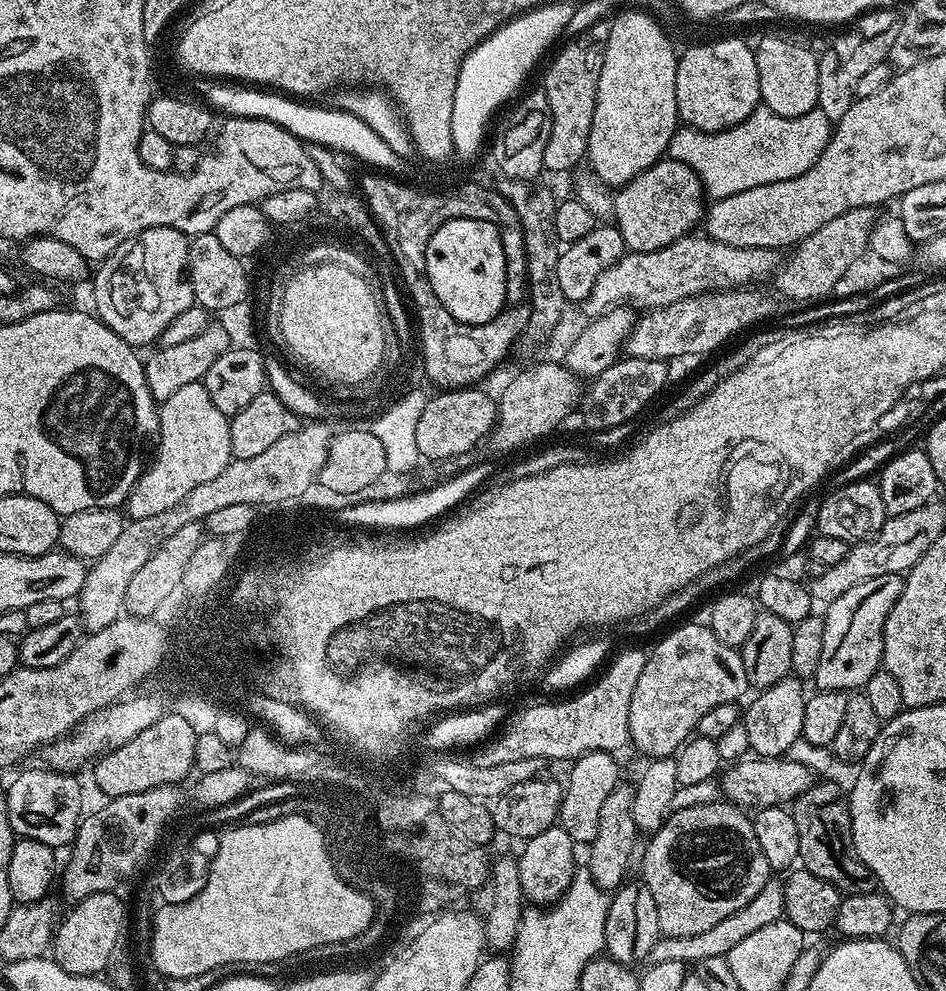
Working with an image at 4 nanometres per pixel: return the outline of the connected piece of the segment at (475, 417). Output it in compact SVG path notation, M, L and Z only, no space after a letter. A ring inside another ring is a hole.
M480 386L440 390L436 394L427 397L414 433L414 442L418 442L418 450L425 461L452 460L466 455L479 440L480 443L487 441L496 426L498 404L495 399L488 397Z

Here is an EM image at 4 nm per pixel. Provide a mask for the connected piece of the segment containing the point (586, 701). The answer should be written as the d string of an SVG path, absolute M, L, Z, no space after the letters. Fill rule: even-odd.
M628 648L612 665L609 663L595 677L596 684L589 683L583 690L577 691L572 696L577 695L573 700L560 698L557 699L560 700L557 704L532 704L529 708L522 709L516 717L512 716L503 725L499 734L493 735L483 747L472 752L474 754L470 756L471 764L497 766L522 759L571 762L578 756L586 755L587 752L616 754L619 753L619 748L627 749L630 744L628 739L630 698L634 698L634 686L638 686L642 666L646 666L647 661L648 652L645 649Z

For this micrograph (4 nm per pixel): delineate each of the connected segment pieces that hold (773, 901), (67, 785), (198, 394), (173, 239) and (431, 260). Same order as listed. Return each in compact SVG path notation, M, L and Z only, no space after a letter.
M772 878L769 879L766 886L762 886L762 890L758 890L758 894L754 894L754 898L750 898L750 902L746 906L742 906L742 910L734 910L734 914L722 918L722 922L717 922L712 929L706 930L702 934L664 936L657 940L654 950L650 950L647 963L682 962L686 966L695 966L706 958L727 956L728 952L734 950L734 946L738 946L738 942L742 942L749 934L762 930L762 926L770 926L770 922L779 920L783 916L784 885L779 879L776 881L776 878Z
M48 766L41 767L18 773L16 781L7 785L10 826L17 837L42 842L53 850L67 849L76 838L85 811L80 784L75 775L53 771Z
M200 382L182 386L163 401L158 408L160 445L156 448L156 461L141 471L132 487L126 501L127 515L137 520L162 514L162 510L178 506L178 502L182 502L194 486L202 486L202 482L218 478L218 474L222 474L232 461L228 421L229 417L224 416L214 402L210 402L210 394L206 394Z
M158 226L157 228L147 228L142 230L136 236L130 237L126 242L122 242L122 246L118 246L118 250L114 250L114 254L108 257L99 265L100 268L95 269L94 280L96 276L96 308L94 307L95 315L101 322L107 326L110 330L114 330L114 334L118 334L118 338L122 338L127 344L133 346L139 346L139 344L152 344L155 345L159 341L163 331L166 330L166 326L169 326L170 322L174 321L174 318L178 318L183 311L186 311L194 304L192 298L192 283L188 277L188 246L190 240L185 236L183 232L174 230L170 226Z
M460 216L456 220L447 220L445 224L440 224L434 230L432 241L423 245L422 252L424 252L422 271L428 278L428 284L438 298L438 302L442 302L442 306L453 315L454 319L486 323L506 307L504 295L507 294L508 288L504 285L504 276L506 280L504 251L502 242L498 239L498 228L495 223L465 216Z

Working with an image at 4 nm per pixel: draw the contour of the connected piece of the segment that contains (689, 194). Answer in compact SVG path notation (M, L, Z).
M661 158L646 169L642 174L623 185L615 193L612 201L614 226L622 234L624 247L628 252L653 252L670 246L675 240L682 239L693 231L696 223L701 223L706 212L706 193L699 174L690 166L671 158Z

